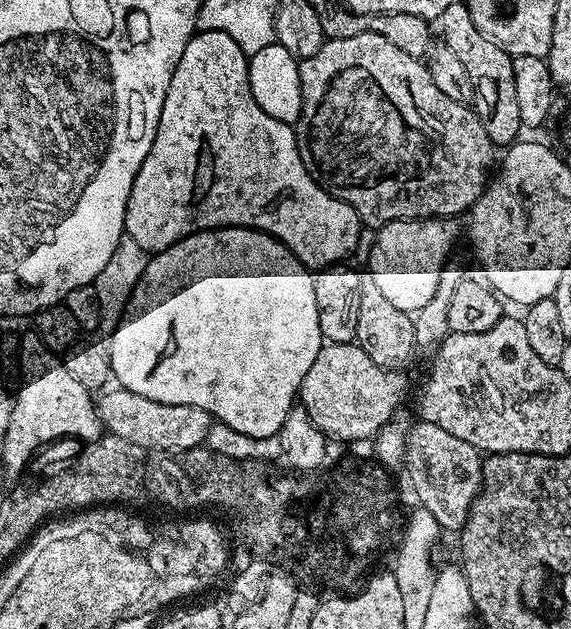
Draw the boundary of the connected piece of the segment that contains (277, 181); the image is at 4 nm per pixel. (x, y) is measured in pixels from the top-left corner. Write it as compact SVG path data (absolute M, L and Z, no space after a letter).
M202 29L189 40L175 75L171 75L155 143L151 143L127 199L125 232L152 255L162 253L190 233L230 227L270 233L306 267L333 267L344 262L341 260L356 247L357 236L363 232L357 212L319 187L303 167L294 126L271 119L255 103L249 90L249 57L239 43L223 31Z

